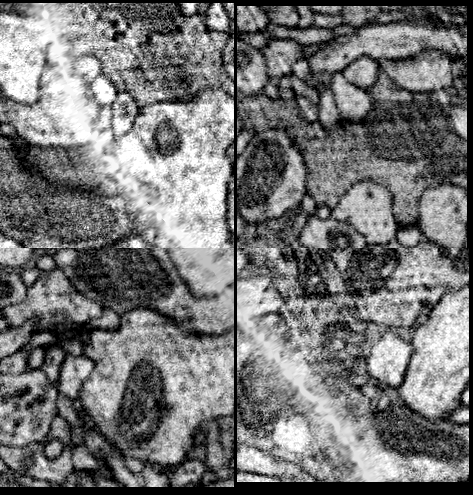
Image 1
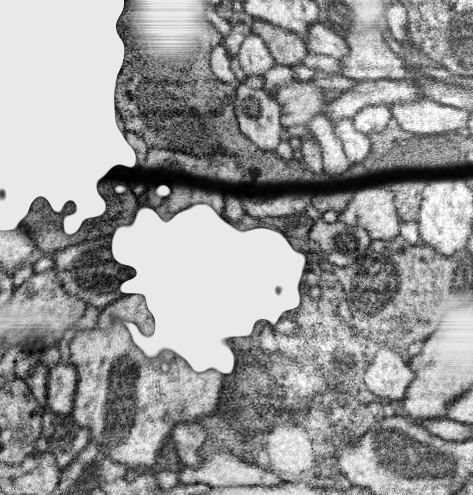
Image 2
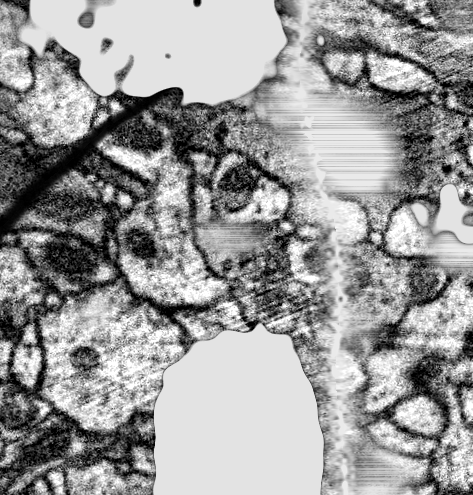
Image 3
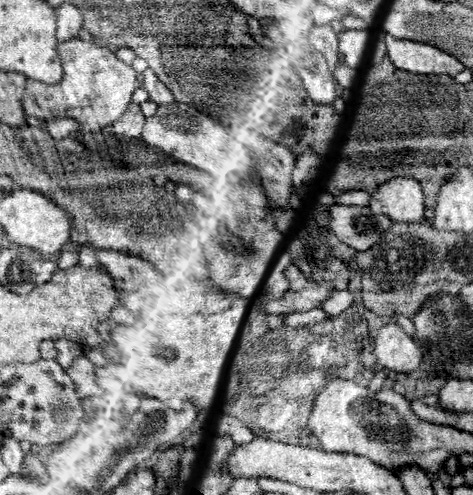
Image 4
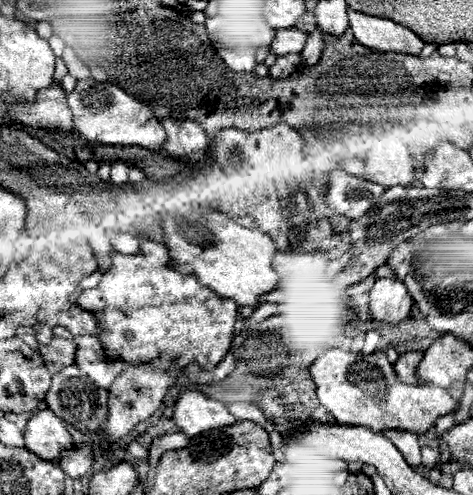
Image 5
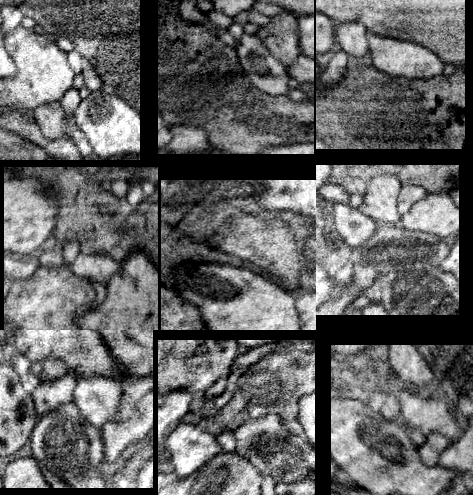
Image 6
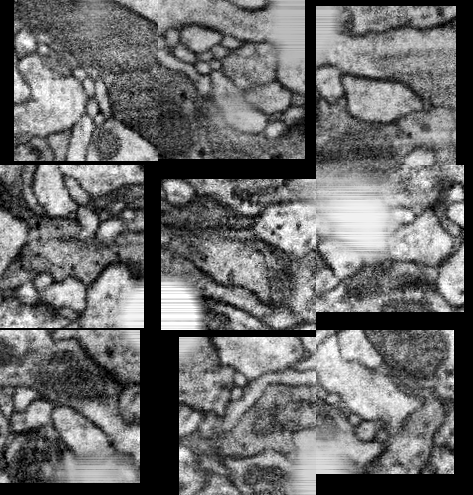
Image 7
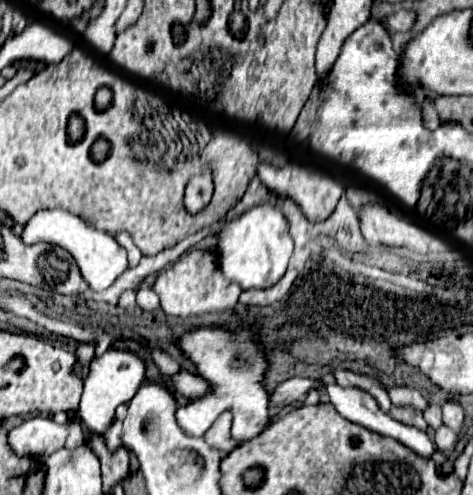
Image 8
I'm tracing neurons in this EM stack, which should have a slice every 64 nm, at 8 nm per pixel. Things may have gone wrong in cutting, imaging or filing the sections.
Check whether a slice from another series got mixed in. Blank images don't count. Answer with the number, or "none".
8

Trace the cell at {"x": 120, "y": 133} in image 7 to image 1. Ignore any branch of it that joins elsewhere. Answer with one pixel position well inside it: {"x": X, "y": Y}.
{"x": 182, "y": 149}

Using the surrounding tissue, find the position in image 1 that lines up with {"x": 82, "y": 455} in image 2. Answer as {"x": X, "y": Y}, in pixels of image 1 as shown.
{"x": 100, "y": 439}

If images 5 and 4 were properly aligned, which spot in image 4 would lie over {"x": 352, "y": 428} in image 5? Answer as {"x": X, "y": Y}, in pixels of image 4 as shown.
{"x": 339, "y": 457}

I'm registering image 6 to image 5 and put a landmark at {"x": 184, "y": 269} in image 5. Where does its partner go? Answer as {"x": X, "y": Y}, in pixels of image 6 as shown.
{"x": 183, "y": 317}

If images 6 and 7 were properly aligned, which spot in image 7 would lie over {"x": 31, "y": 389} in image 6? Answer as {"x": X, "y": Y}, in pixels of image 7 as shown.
{"x": 7, "y": 407}

